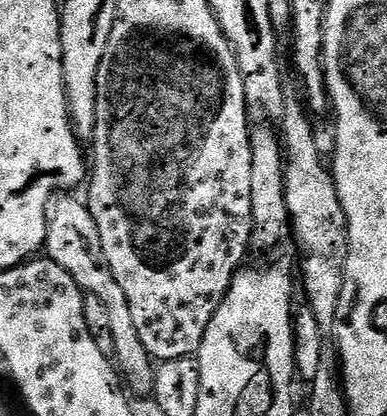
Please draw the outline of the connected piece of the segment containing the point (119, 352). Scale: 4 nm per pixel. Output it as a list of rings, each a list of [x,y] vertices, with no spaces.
[[[73,196],[58,197],[50,205],[44,253],[73,277],[81,291],[95,295],[103,303],[111,323],[111,337],[115,340],[115,362],[127,386],[129,381],[128,389],[133,389],[137,394],[152,395],[155,362],[150,358],[147,348],[143,348],[143,340],[139,340],[139,328],[135,328],[135,319],[131,317],[127,295],[119,285],[119,280],[111,276],[107,256],[103,256],[103,240],[99,236],[99,228],[95,228],[95,216],[91,216],[88,205],[82,199],[80,202],[77,198],[69,197]]]

